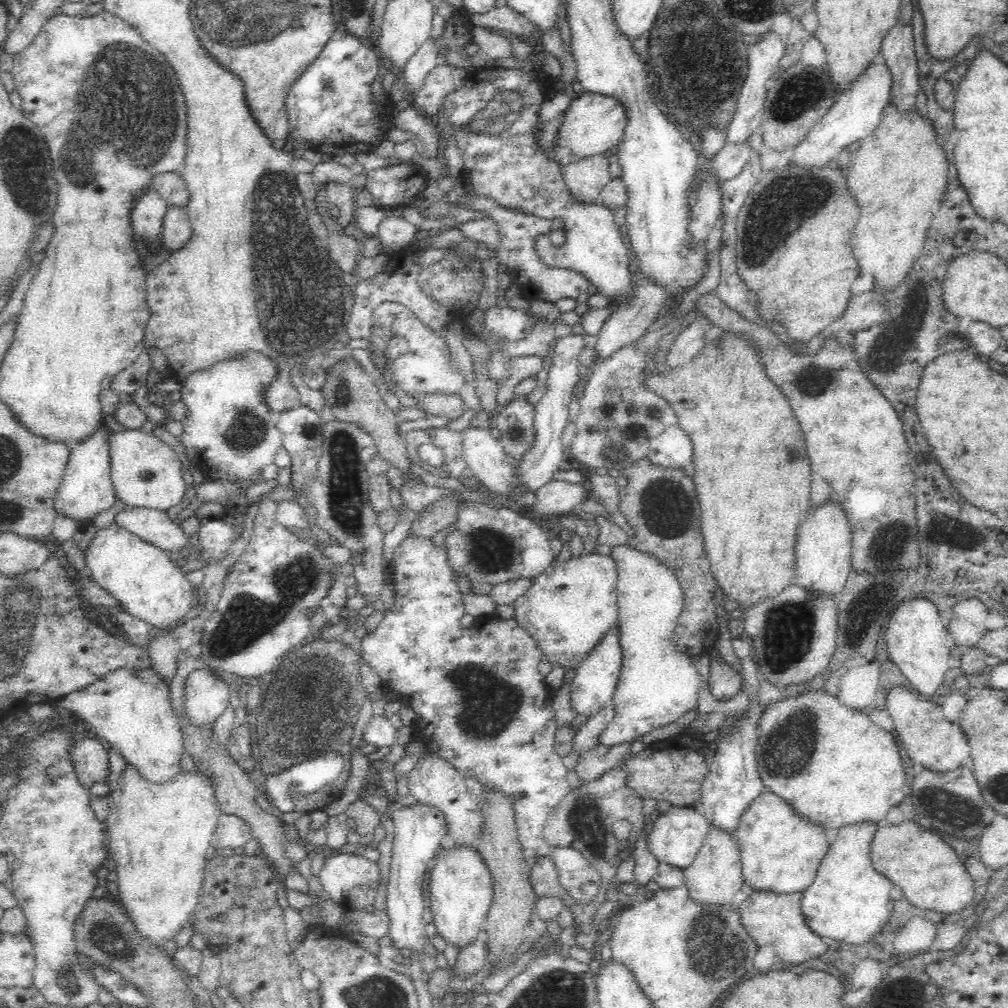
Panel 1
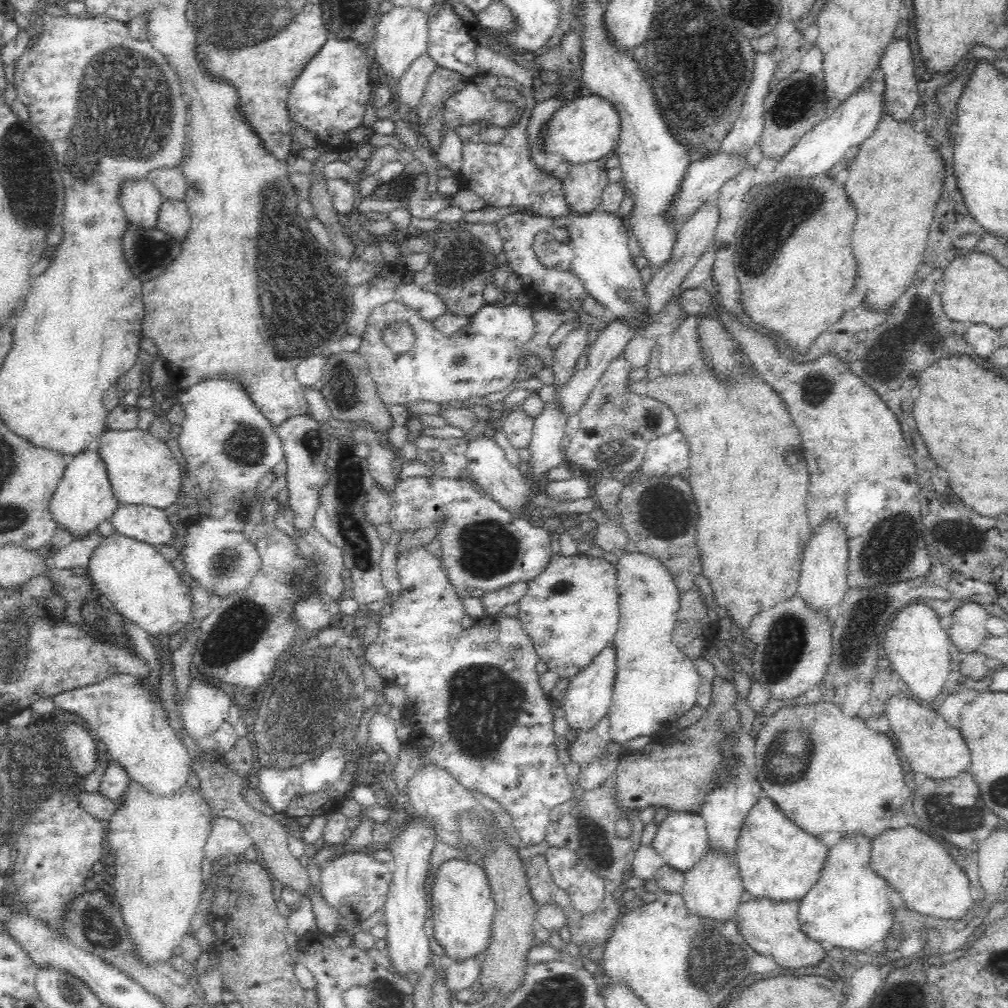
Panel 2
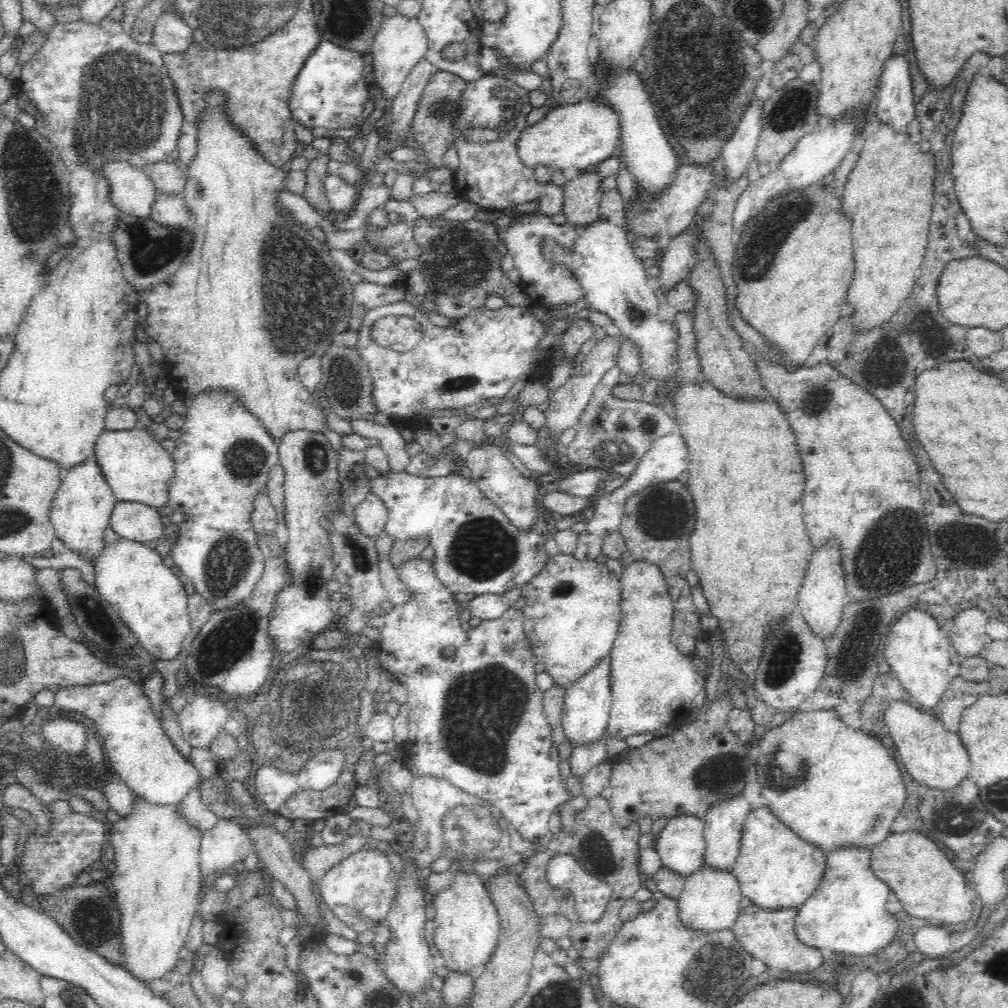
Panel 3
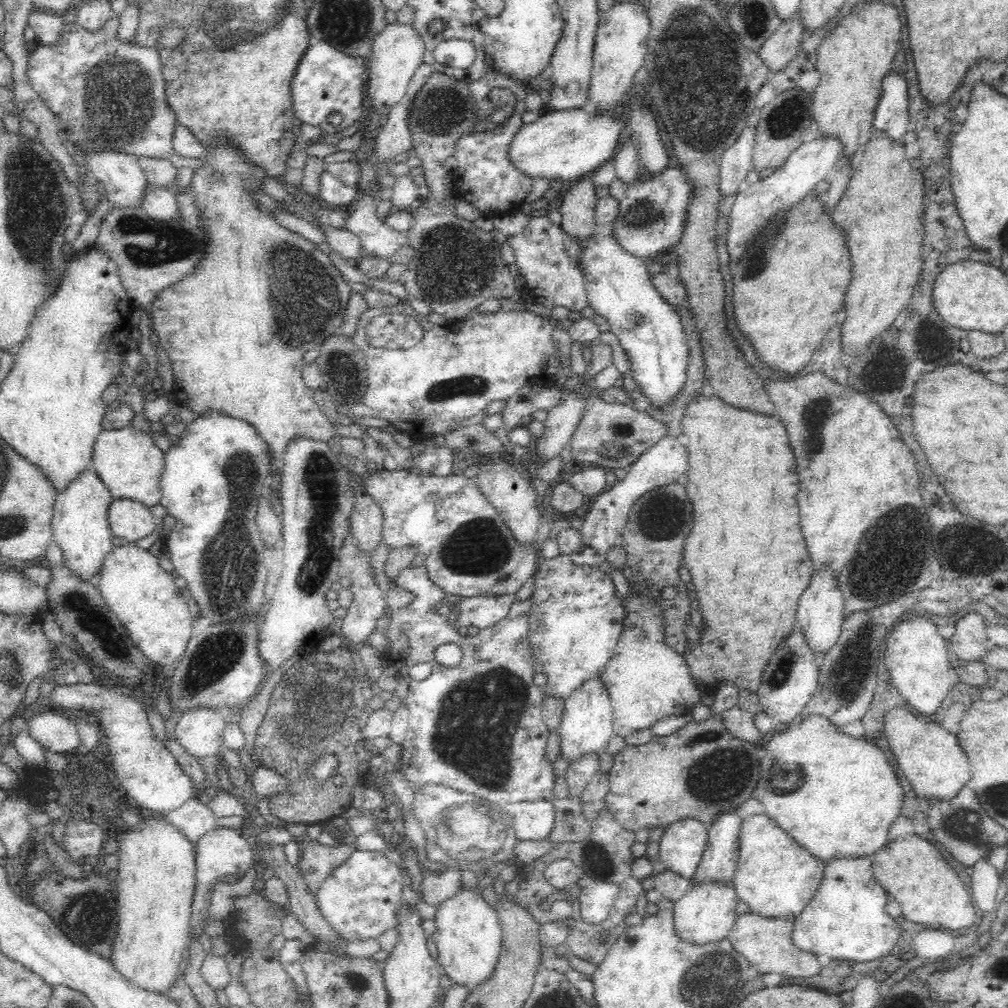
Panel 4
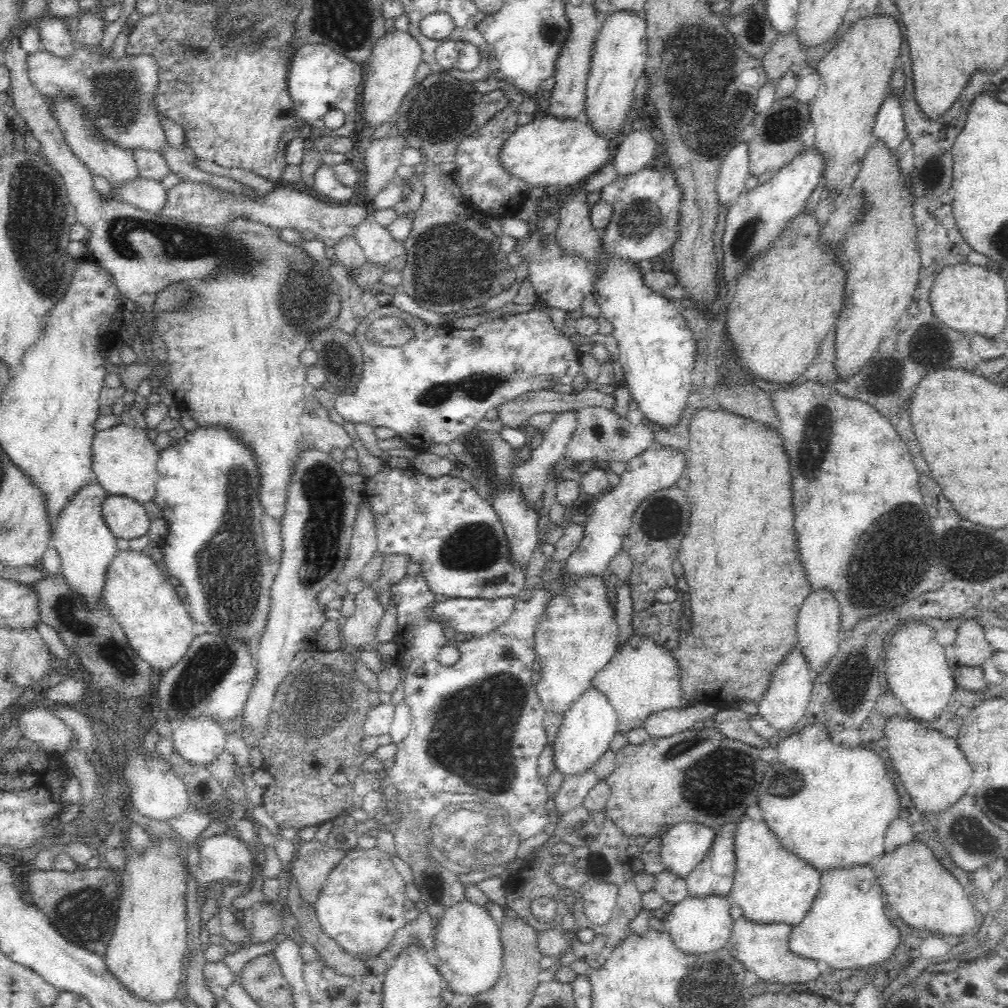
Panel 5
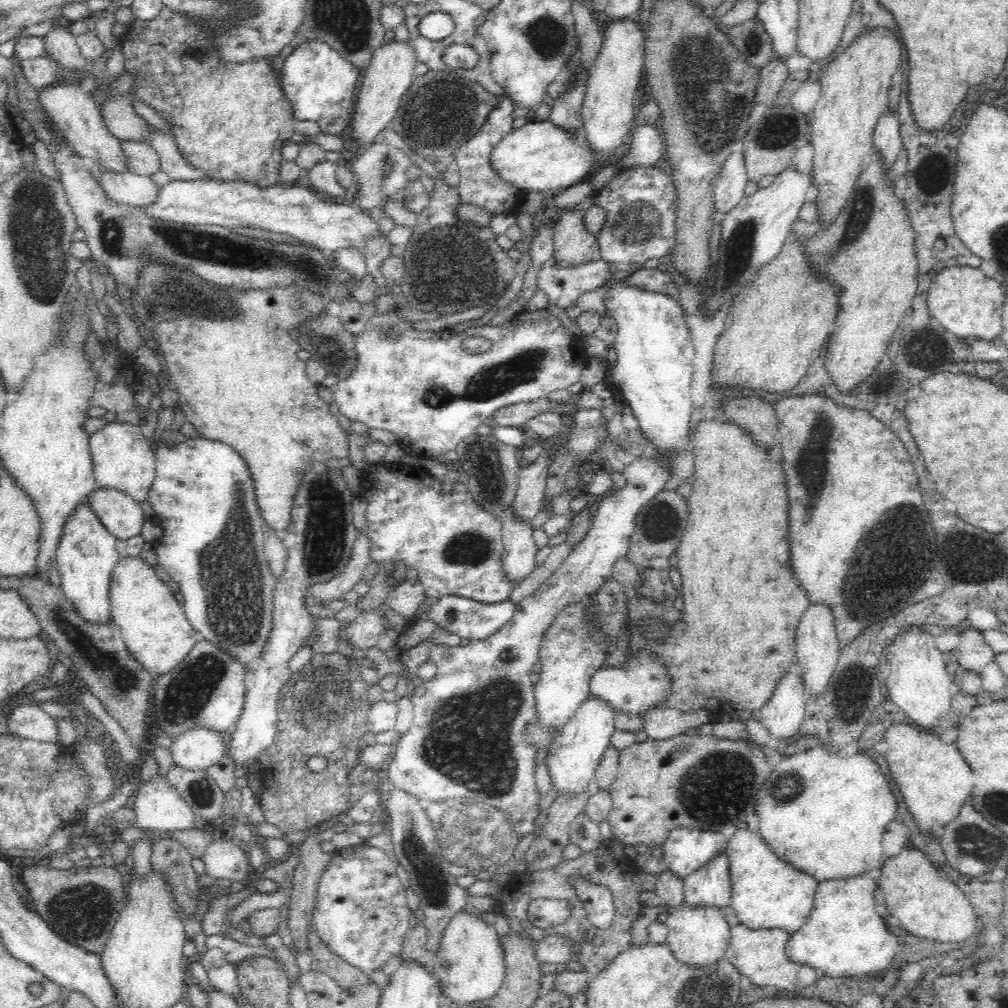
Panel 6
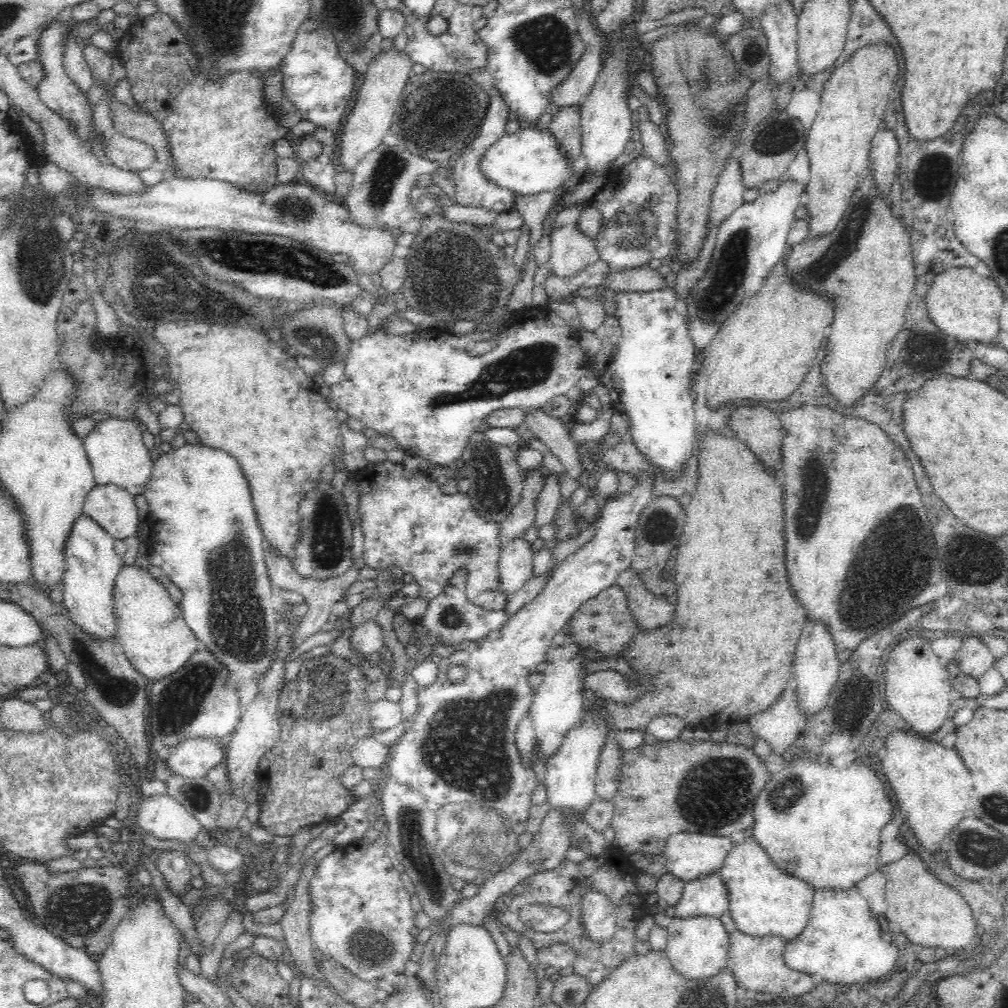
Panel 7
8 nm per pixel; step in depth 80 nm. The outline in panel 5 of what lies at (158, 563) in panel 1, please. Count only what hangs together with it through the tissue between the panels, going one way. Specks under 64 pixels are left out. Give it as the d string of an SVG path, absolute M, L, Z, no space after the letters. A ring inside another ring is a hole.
M129 548L122 549L110 559L110 564L106 568L104 586L102 586L103 602L120 624L133 651L150 663L151 668L160 670L172 668L184 657L195 636L190 610L184 608L181 598L176 594L173 585L168 582L166 575L164 569L156 566L156 562L148 554L144 554L142 551L136 552L136 550Z

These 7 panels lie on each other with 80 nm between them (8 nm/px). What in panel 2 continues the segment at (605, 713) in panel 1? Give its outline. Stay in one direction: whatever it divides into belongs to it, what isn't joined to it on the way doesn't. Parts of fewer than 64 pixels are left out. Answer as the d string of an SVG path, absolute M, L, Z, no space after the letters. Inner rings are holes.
M610 712L604 714L604 718L592 727L576 732L576 740L569 747L569 757L578 765L590 762L596 758L608 744L608 732L610 727Z

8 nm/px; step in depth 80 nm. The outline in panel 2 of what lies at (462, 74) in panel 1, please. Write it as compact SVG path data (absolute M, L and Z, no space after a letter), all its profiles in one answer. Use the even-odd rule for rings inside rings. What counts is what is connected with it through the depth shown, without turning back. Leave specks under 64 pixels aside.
M436 67L428 79L425 92L418 102L416 110L419 122L417 132L432 154L438 152L438 145L442 142L442 136L444 136L444 131L442 131L445 121L444 106L452 94L456 94L466 87L467 82L468 78L460 74L460 72L442 67Z

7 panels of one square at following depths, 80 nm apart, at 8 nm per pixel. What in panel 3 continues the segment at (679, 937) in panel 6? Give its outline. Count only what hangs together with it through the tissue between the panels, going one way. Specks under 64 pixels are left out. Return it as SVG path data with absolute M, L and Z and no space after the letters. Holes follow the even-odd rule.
M703 863L685 877L682 892L678 897L678 913L680 913L680 919L688 927L694 927L694 929L713 931L714 929L732 928L740 910L742 897L740 883L733 869Z

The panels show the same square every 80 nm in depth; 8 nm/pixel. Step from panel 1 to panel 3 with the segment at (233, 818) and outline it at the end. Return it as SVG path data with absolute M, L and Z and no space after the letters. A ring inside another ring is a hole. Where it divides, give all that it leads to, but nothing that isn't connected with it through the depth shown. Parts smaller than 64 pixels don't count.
M218 819L212 828L202 834L201 876L216 877L220 875L220 870L241 866L252 849L251 838L238 822Z

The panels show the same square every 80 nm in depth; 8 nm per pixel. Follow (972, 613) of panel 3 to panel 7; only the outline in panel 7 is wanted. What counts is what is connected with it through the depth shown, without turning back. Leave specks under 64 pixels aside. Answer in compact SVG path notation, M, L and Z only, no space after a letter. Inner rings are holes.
M965 634L962 646L955 652L953 656L953 661L958 663L958 666L962 673L966 673L970 676L980 678L990 666L995 664L995 658L990 652L990 649L978 638L978 636L966 636Z

